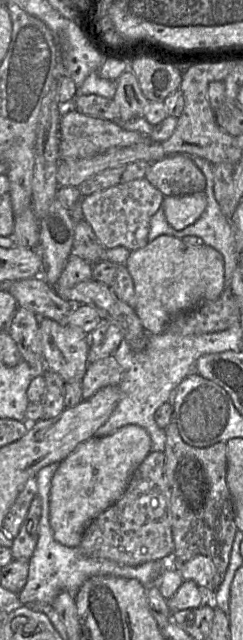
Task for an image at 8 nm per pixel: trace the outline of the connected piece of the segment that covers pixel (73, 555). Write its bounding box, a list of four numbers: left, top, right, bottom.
[17,463,168,605]

